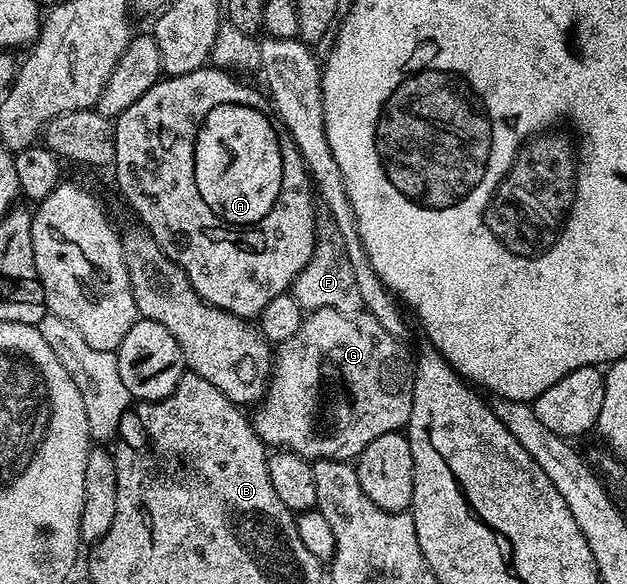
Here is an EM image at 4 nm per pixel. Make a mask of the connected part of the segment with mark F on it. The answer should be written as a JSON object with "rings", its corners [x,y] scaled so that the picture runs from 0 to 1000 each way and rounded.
{"rings":[[[526,373],[509,375],[506,385],[507,413],[501,418],[501,433],[491,455],[485,455],[485,462],[478,462],[478,469],[469,478],[467,507],[483,531],[528,527],[557,541],[576,536],[579,521],[574,498],[568,490],[566,471],[561,469],[555,435],[550,433],[545,404],[537,397],[537,389]]]}

